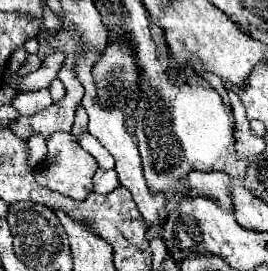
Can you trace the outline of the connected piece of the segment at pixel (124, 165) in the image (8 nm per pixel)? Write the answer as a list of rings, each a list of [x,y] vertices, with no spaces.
[[[90,49],[82,51],[78,55],[78,61],[76,61],[76,75],[78,79],[82,81],[84,89],[86,89],[86,95],[82,99],[82,107],[86,109],[88,117],[90,117],[90,123],[88,123],[88,131],[90,135],[94,135],[108,151],[110,155],[114,157],[116,161],[116,173],[118,173],[118,179],[120,179],[120,185],[126,187],[130,193],[132,193],[132,199],[138,207],[138,211],[142,213],[144,221],[148,223],[148,227],[156,225],[158,219],[160,219],[160,209],[164,207],[164,195],[150,195],[148,187],[146,187],[146,181],[144,181],[144,175],[142,175],[142,163],[140,163],[140,153],[138,153],[138,147],[136,147],[136,139],[132,135],[126,133],[126,127],[124,127],[124,115],[122,111],[114,111],[114,109],[108,109],[108,107],[102,107],[98,101],[96,101],[96,85],[94,85],[94,79],[92,79],[92,65],[96,63],[96,59],[100,57],[102,53],[94,53]]]

